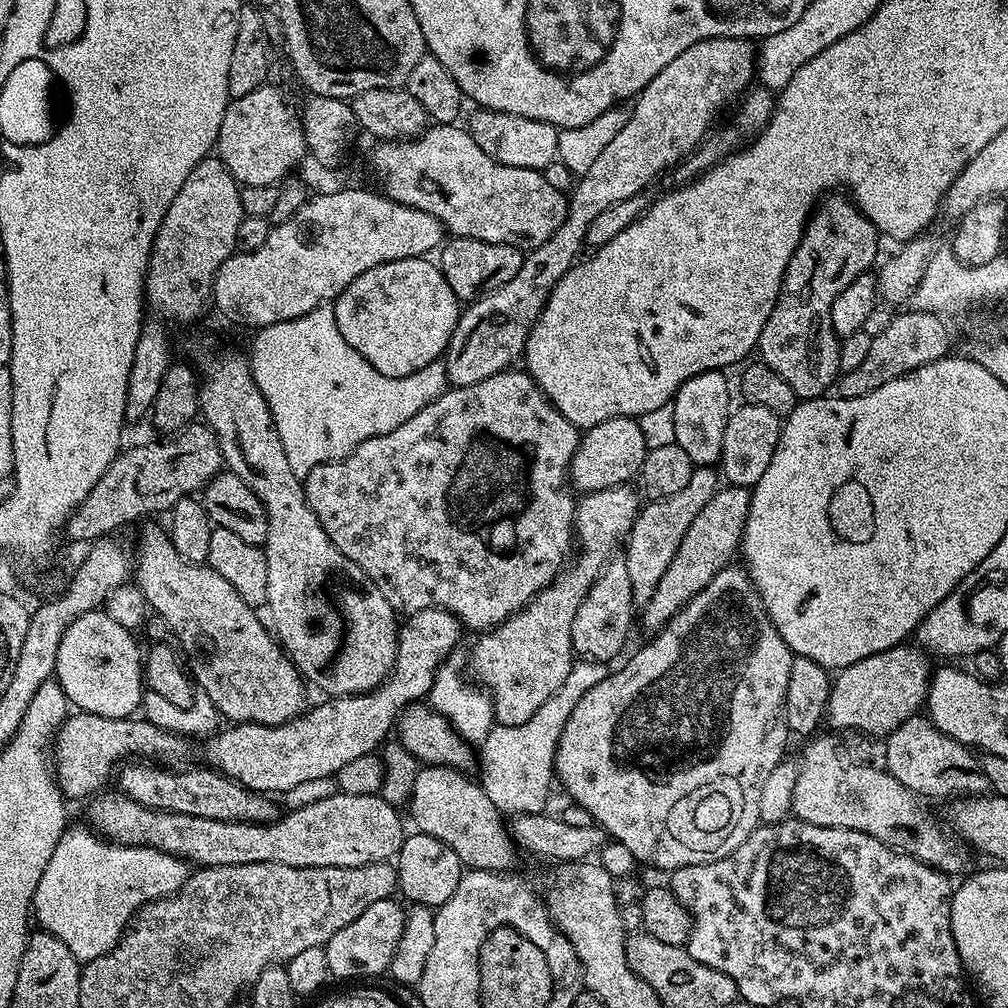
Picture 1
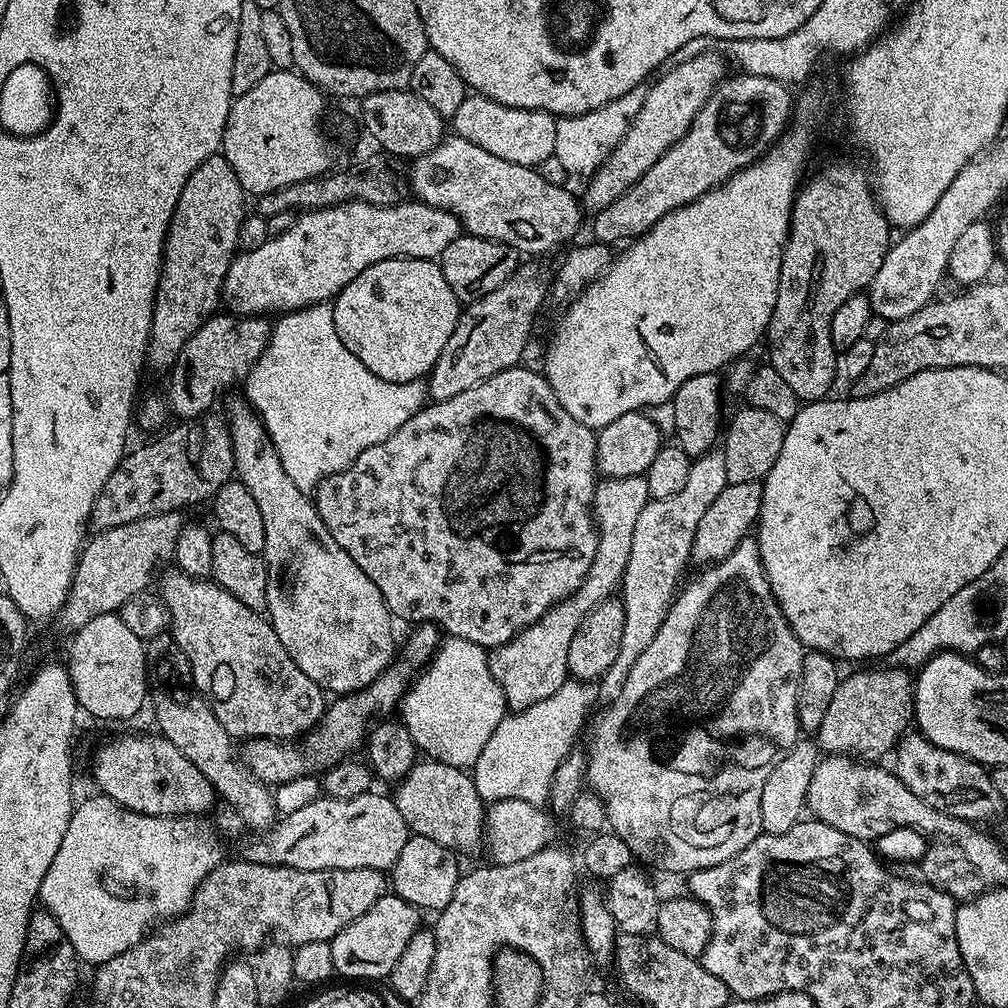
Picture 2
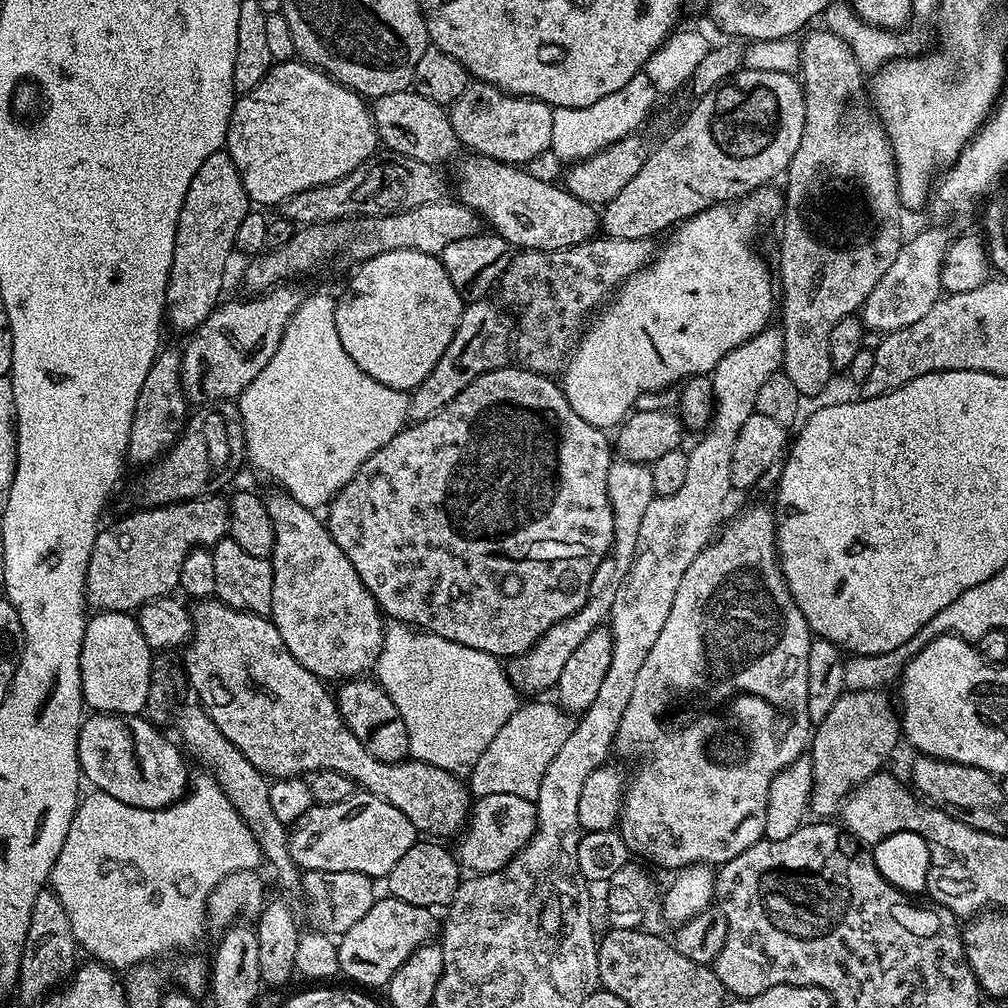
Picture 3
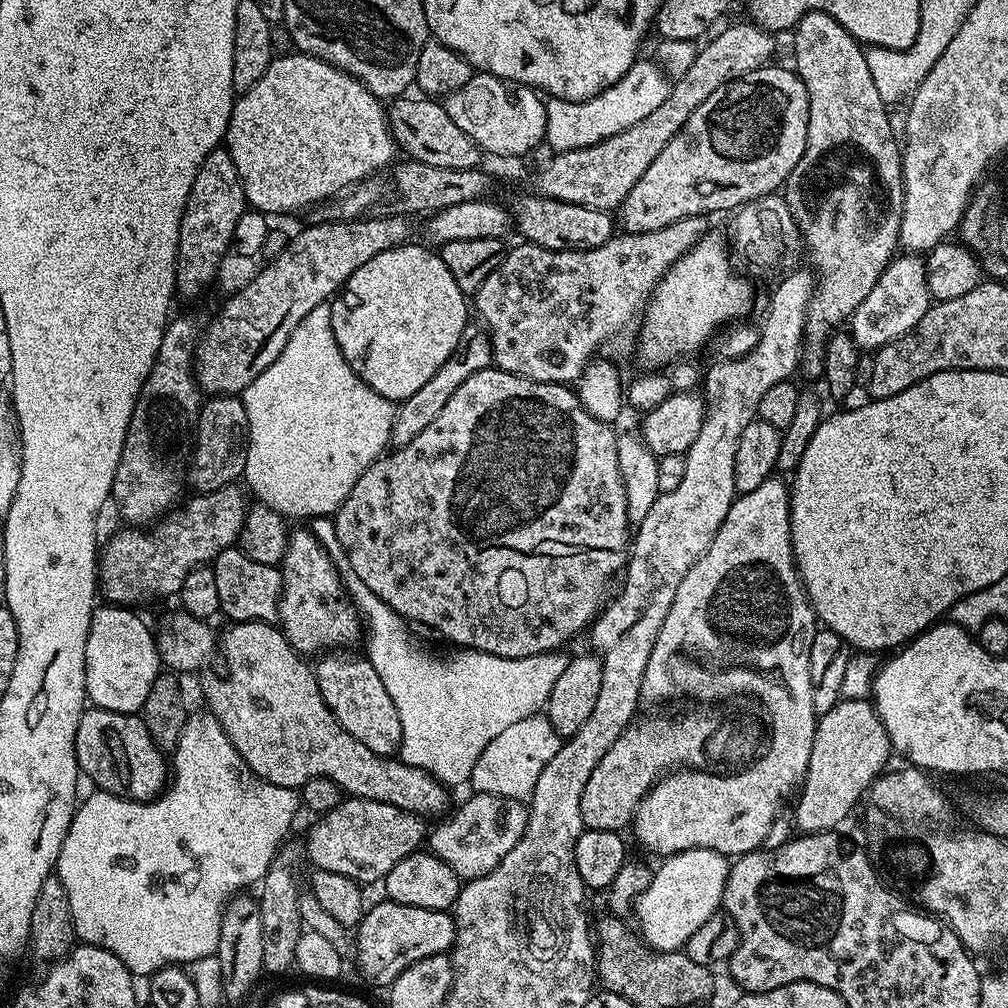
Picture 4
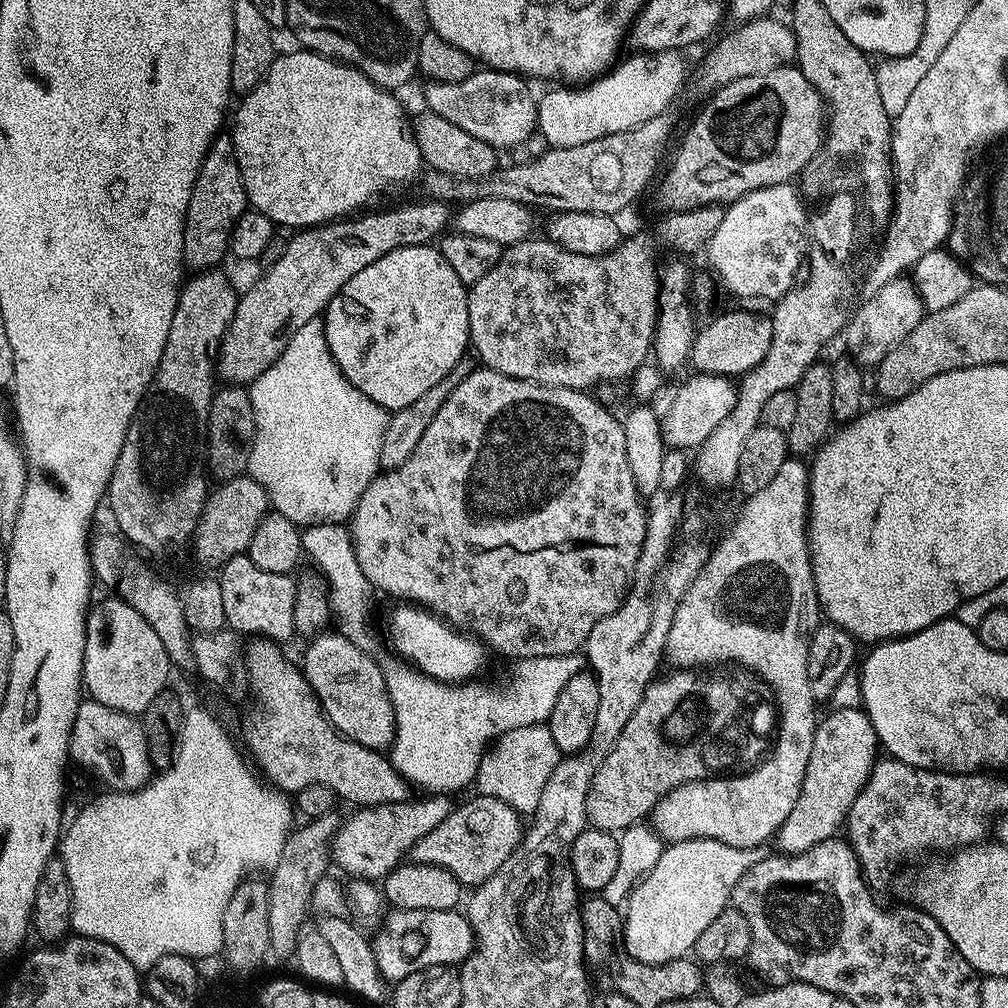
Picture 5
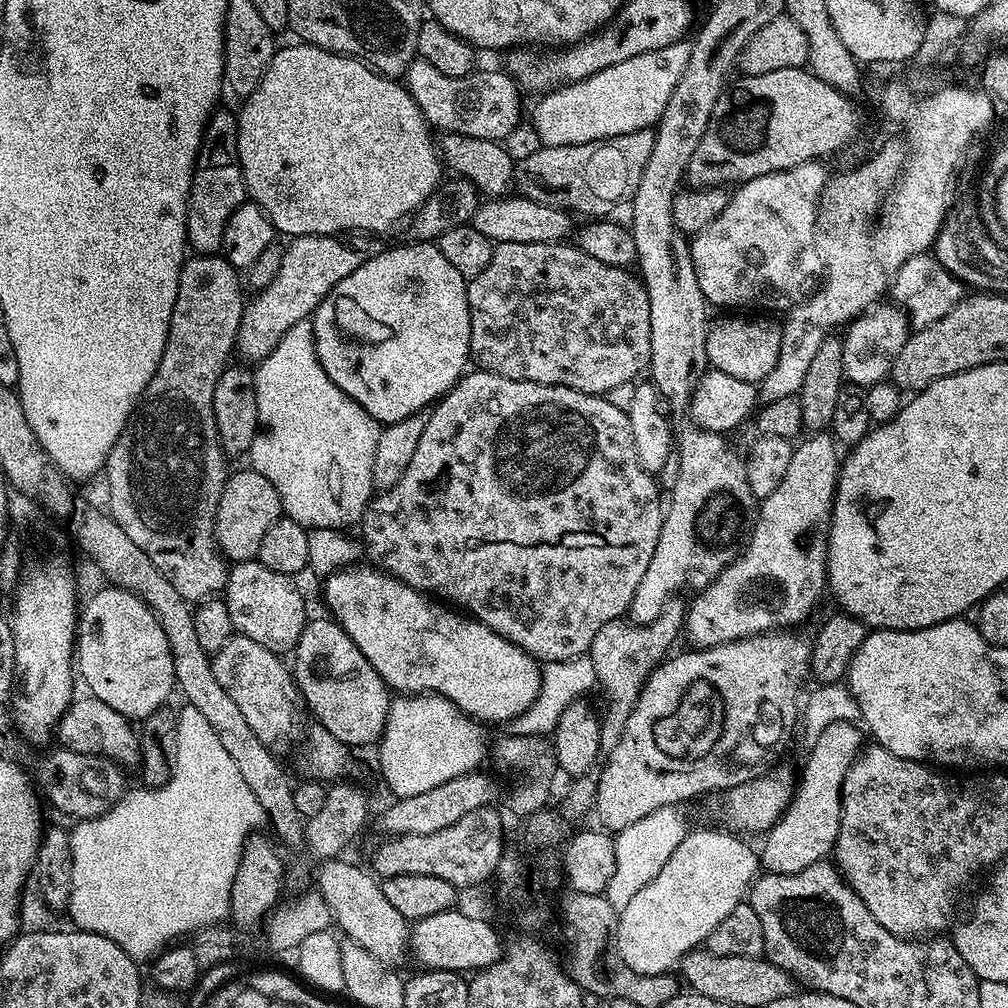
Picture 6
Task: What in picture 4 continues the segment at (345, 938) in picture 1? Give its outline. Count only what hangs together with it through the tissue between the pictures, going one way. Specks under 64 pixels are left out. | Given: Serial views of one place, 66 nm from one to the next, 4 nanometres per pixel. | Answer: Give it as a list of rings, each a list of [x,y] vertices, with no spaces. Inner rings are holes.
[[[387,898],[381,901],[361,916],[356,934],[354,932],[354,955],[366,979],[390,986],[394,978],[416,960],[445,955],[456,941],[456,922],[448,912],[406,906]]]

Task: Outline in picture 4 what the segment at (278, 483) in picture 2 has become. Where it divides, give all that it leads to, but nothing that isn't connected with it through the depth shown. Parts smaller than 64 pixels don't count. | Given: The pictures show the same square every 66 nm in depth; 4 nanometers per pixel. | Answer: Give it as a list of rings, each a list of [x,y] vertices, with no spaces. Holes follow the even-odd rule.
[[[293,527],[288,549],[280,561],[280,610],[278,624],[289,644],[301,654],[344,650],[362,636],[362,621],[356,605],[348,599],[336,564],[307,527]]]

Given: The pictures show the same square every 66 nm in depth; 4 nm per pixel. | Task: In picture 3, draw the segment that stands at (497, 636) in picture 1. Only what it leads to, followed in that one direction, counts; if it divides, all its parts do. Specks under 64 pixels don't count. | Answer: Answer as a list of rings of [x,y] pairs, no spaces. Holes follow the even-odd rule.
[[[613,459],[610,466],[610,474],[608,475],[608,497],[610,498],[610,506],[614,514],[612,551],[600,563],[598,570],[594,570],[592,590],[588,600],[582,606],[582,610],[578,610],[574,615],[567,616],[562,622],[550,626],[550,630],[546,630],[546,634],[542,634],[542,638],[538,638],[538,642],[533,648],[521,653],[520,656],[511,657],[507,661],[507,674],[512,680],[513,686],[521,693],[536,692],[532,694],[544,694],[547,693],[544,692],[547,688],[550,688],[550,690],[555,689],[558,678],[562,674],[562,666],[566,666],[566,658],[570,658],[570,654],[574,654],[575,648],[581,644],[582,638],[586,638],[586,634],[590,634],[595,628],[601,627],[611,617],[612,607],[614,606],[614,594],[618,594],[618,586],[624,581],[624,575],[630,570],[630,562],[634,562],[634,550],[638,546],[638,529],[642,526],[642,518],[646,514],[646,506],[650,506],[650,502],[657,497],[654,490],[651,467],[647,464],[639,464],[633,460]]]

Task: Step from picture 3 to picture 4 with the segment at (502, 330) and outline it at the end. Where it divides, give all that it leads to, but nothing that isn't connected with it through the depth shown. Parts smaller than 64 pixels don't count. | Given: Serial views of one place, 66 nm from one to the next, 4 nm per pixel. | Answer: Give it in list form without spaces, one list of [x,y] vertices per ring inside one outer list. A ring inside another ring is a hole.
[[[468,323],[462,330],[462,338],[458,338],[458,346],[454,346],[450,358],[442,362],[438,374],[434,374],[434,378],[430,378],[430,382],[426,382],[422,390],[410,394],[410,398],[396,404],[391,443],[396,448],[401,448],[409,444],[415,436],[422,434],[422,430],[426,430],[426,426],[430,426],[430,422],[434,422],[434,418],[442,414],[442,406],[450,402],[450,394],[454,394],[454,390],[458,390],[458,386],[462,386],[462,382],[470,378],[470,374],[493,367],[493,364],[492,341],[488,339],[487,331],[479,323]]]

